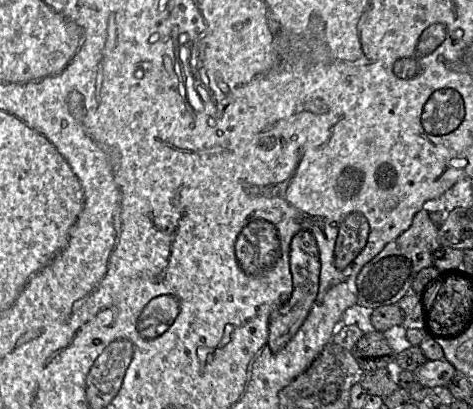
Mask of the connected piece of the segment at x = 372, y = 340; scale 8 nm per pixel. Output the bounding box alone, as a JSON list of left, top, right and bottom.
[350,331,397,373]

